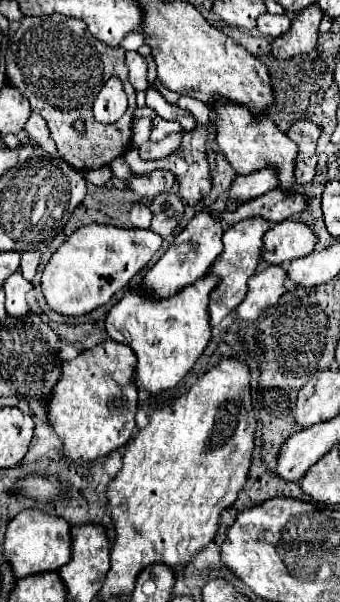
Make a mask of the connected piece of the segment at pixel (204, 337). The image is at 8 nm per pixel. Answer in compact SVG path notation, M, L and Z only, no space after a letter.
M205 274L197 282L181 288L167 298L151 298L143 288L131 288L119 304L107 314L109 338L127 344L137 356L135 384L143 386L149 394L159 394L173 388L195 364L211 338L209 326L209 294L219 284L219 276Z

